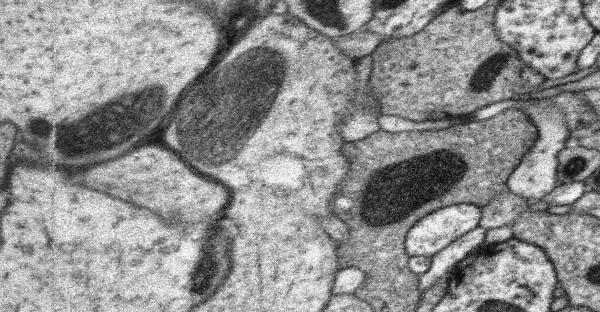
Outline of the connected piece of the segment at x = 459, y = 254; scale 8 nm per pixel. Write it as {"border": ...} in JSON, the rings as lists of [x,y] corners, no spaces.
{"border":[[[478,226],[476,230],[454,240],[440,254],[433,256],[432,267],[420,277],[422,294],[423,291],[437,284],[442,276],[453,274],[464,258],[485,244],[485,238],[487,238],[487,229]]]}

